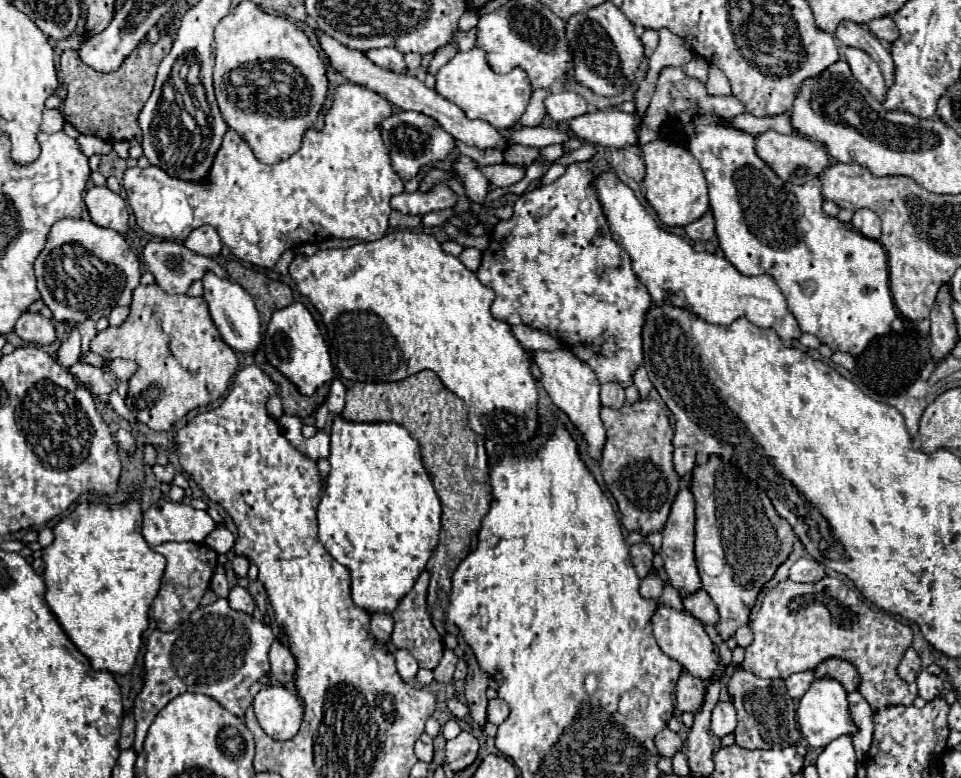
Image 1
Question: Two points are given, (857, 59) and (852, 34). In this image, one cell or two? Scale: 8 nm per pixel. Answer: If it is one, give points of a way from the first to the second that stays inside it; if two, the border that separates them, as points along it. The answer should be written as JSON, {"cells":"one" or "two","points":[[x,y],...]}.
{"cells":"two","points":[[846,46],[862,49],[862,51],[870,55],[882,70],[887,88]]}

